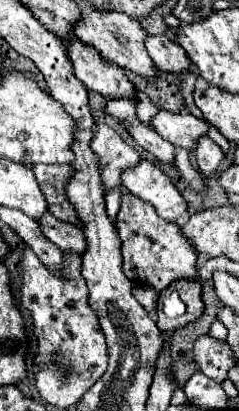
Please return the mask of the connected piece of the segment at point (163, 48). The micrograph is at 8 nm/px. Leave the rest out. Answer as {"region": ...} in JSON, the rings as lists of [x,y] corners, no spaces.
{"region":[[[146,36],[144,46],[154,62],[154,66],[162,72],[178,74],[182,70],[188,70],[190,64],[186,62],[186,52],[166,36]]]}

